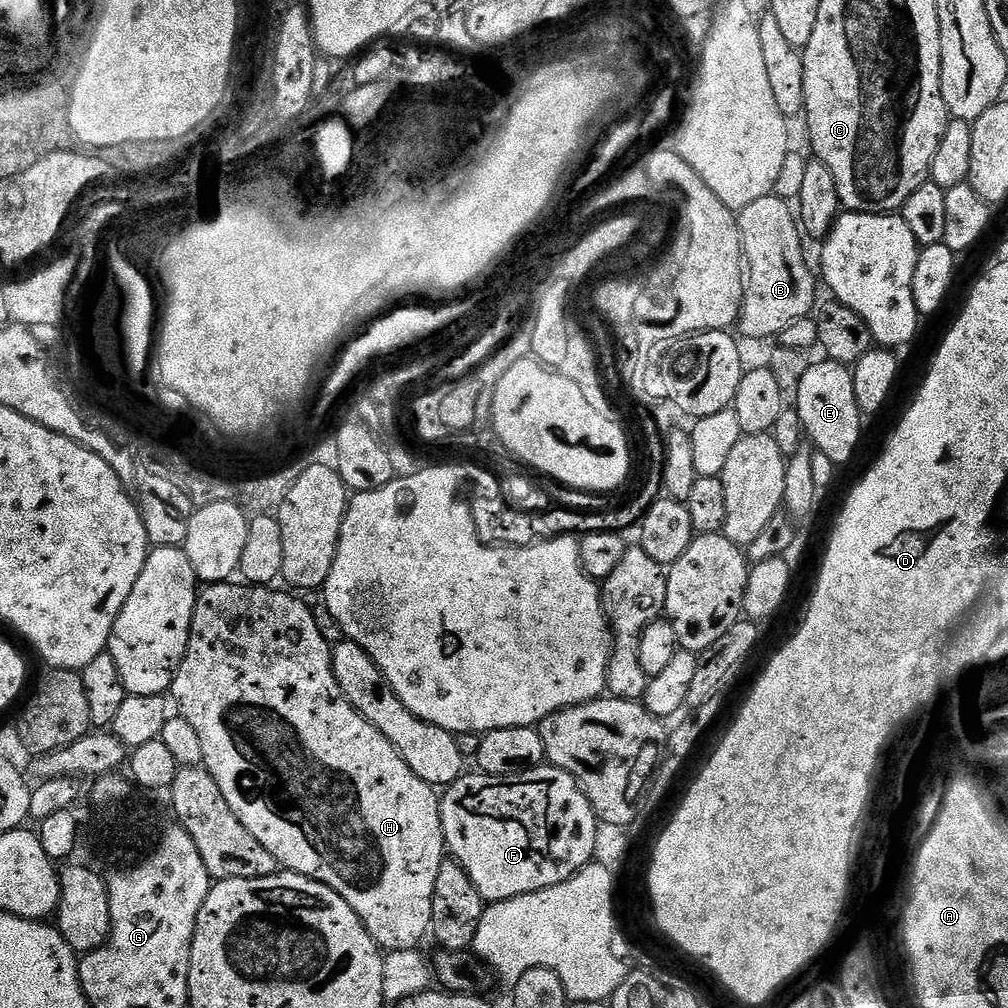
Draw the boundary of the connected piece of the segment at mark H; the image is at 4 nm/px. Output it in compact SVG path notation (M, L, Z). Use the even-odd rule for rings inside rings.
M236 583L210 584L199 589L192 615L188 649L170 689L171 699L174 704L176 699L176 704L180 707L177 708L179 715L184 716L190 726L194 726L194 731L202 741L203 767L207 768L214 782L218 782L222 798L230 802L230 810L238 814L242 826L246 826L246 830L250 830L250 834L254 834L254 838L258 838L258 842L262 842L262 846L266 846L270 854L274 854L281 869L322 882L334 889L339 896L346 898L346 902L350 902L350 910L358 914L358 918L381 949L393 952L420 948L420 939L427 937L432 927L434 881L437 880L438 870L446 859L440 813L441 797L437 789L422 782L422 778L418 778L418 774L414 774L414 770L406 766L396 747L382 733L374 730L374 726L370 726L370 722L366 722L366 718L362 718L362 714L358 714L358 710L354 710L352 703L342 694L338 678L334 678L332 669L333 645L328 644L326 638L322 638L318 622L314 622L311 607L307 603L304 605L296 597L299 595L288 590L279 592L279 587L276 586Z

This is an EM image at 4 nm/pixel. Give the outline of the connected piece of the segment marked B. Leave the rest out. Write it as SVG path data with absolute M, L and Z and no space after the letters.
M773 194L750 202L750 206L738 212L740 249L744 252L746 265L744 304L740 307L738 329L745 341L780 337L790 322L812 316L818 304L816 280L804 257L802 229L793 209L791 212L788 208L791 208L789 201Z

